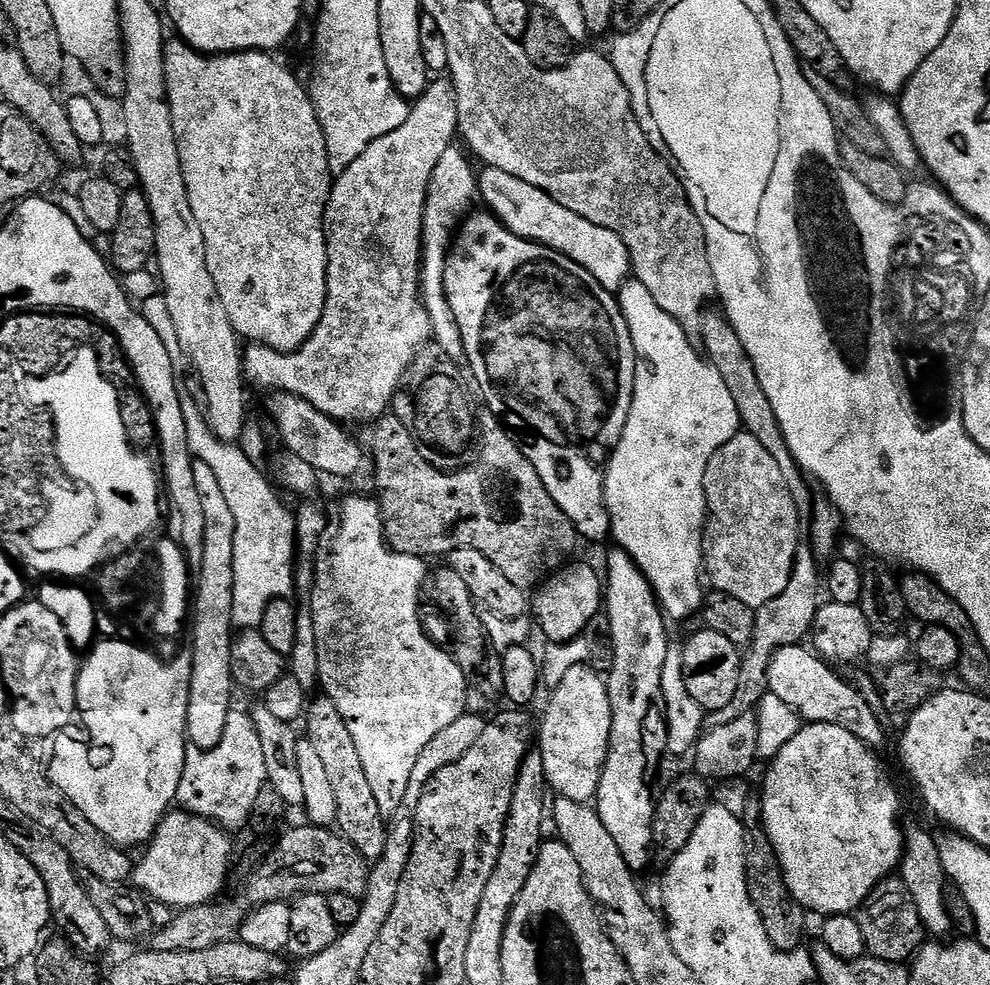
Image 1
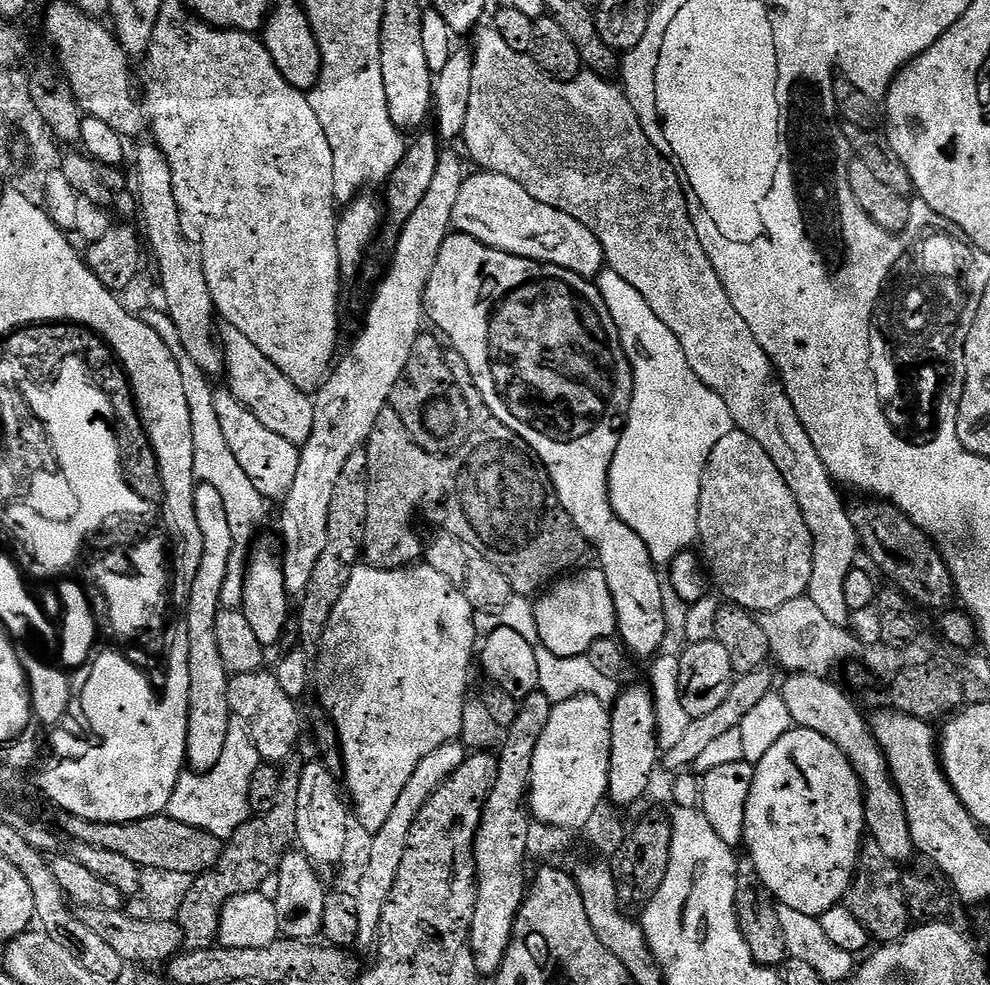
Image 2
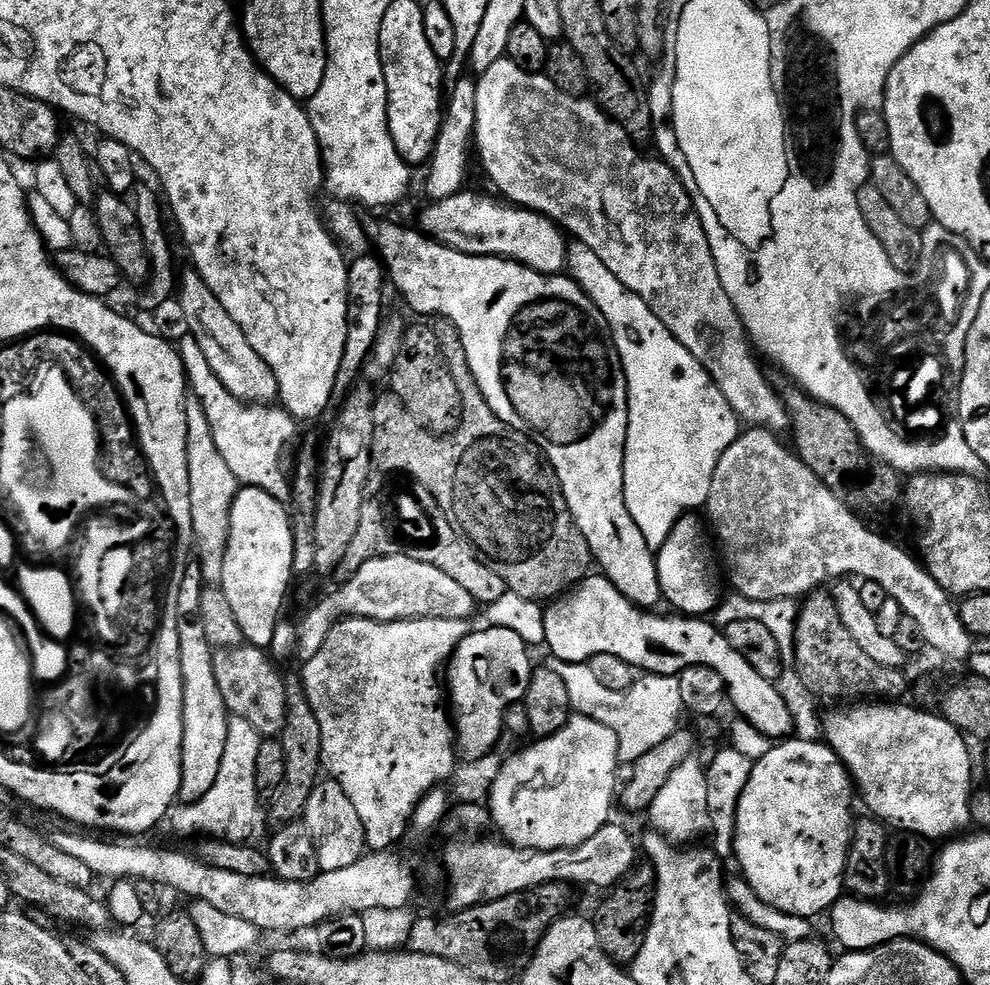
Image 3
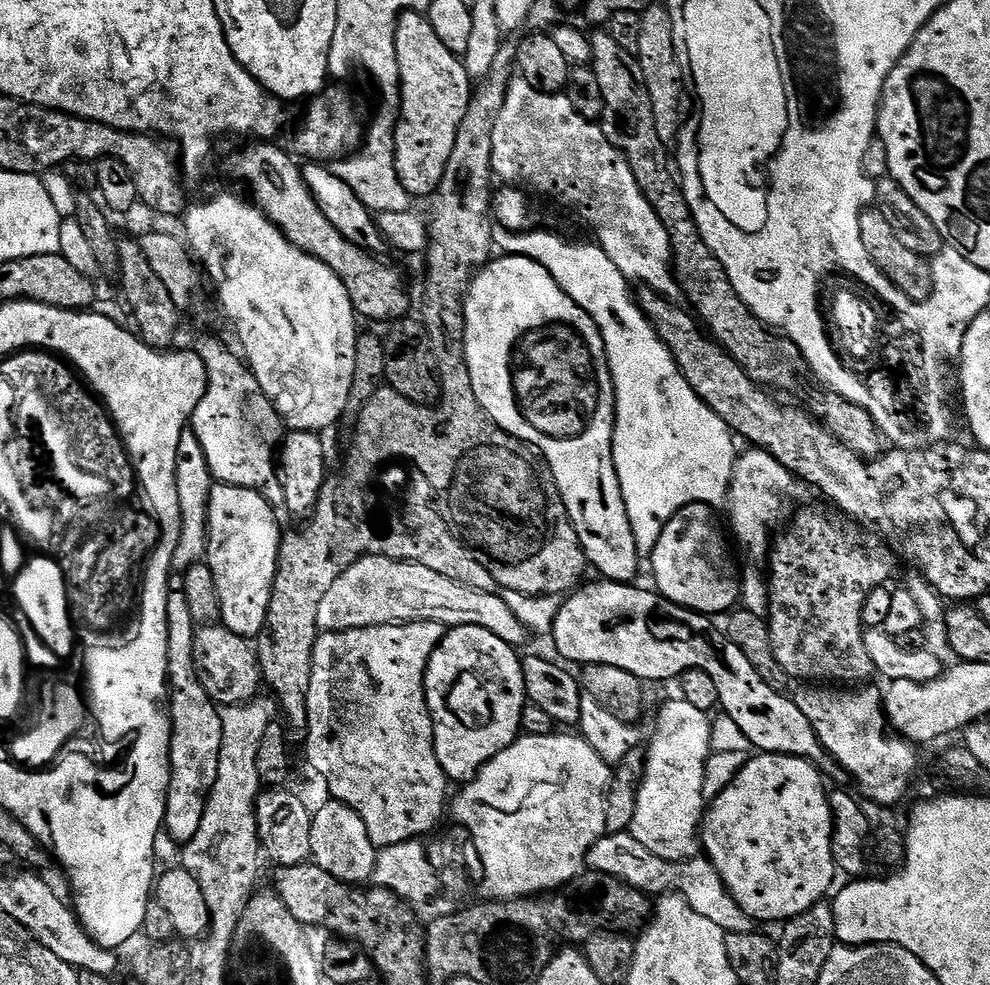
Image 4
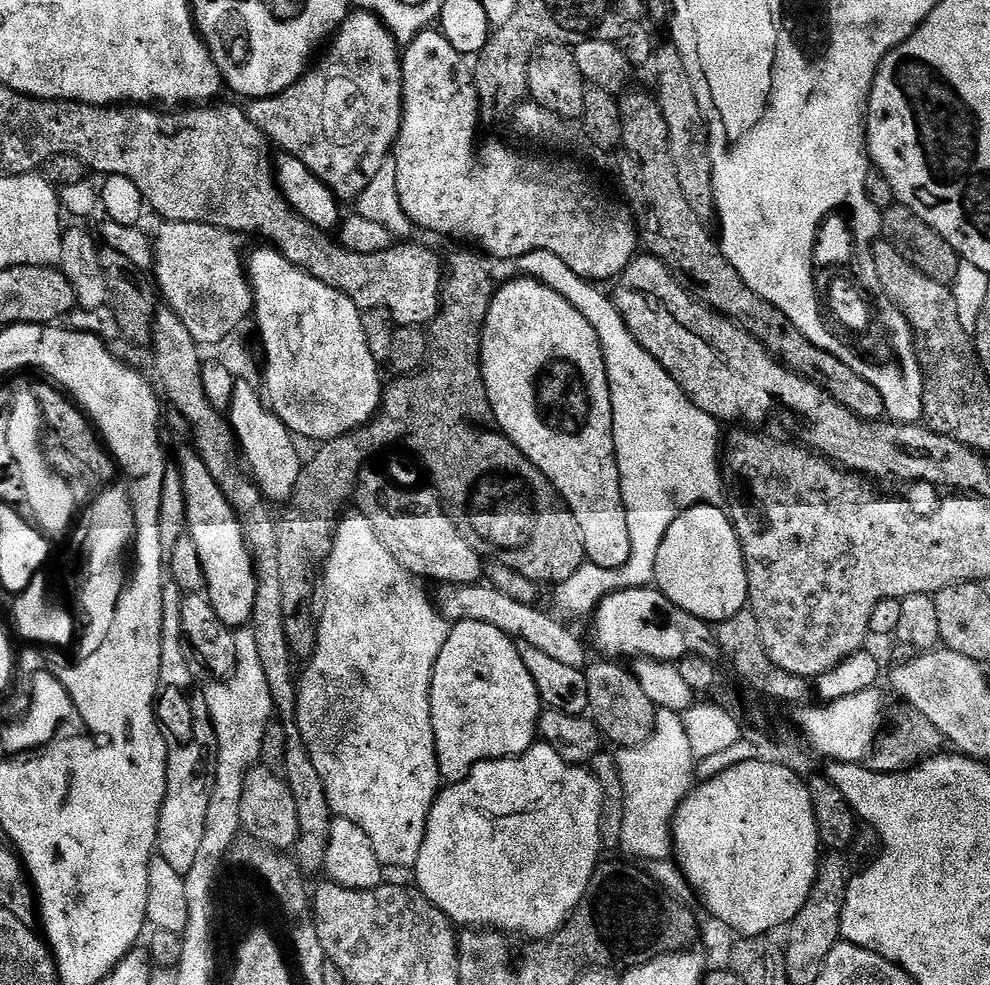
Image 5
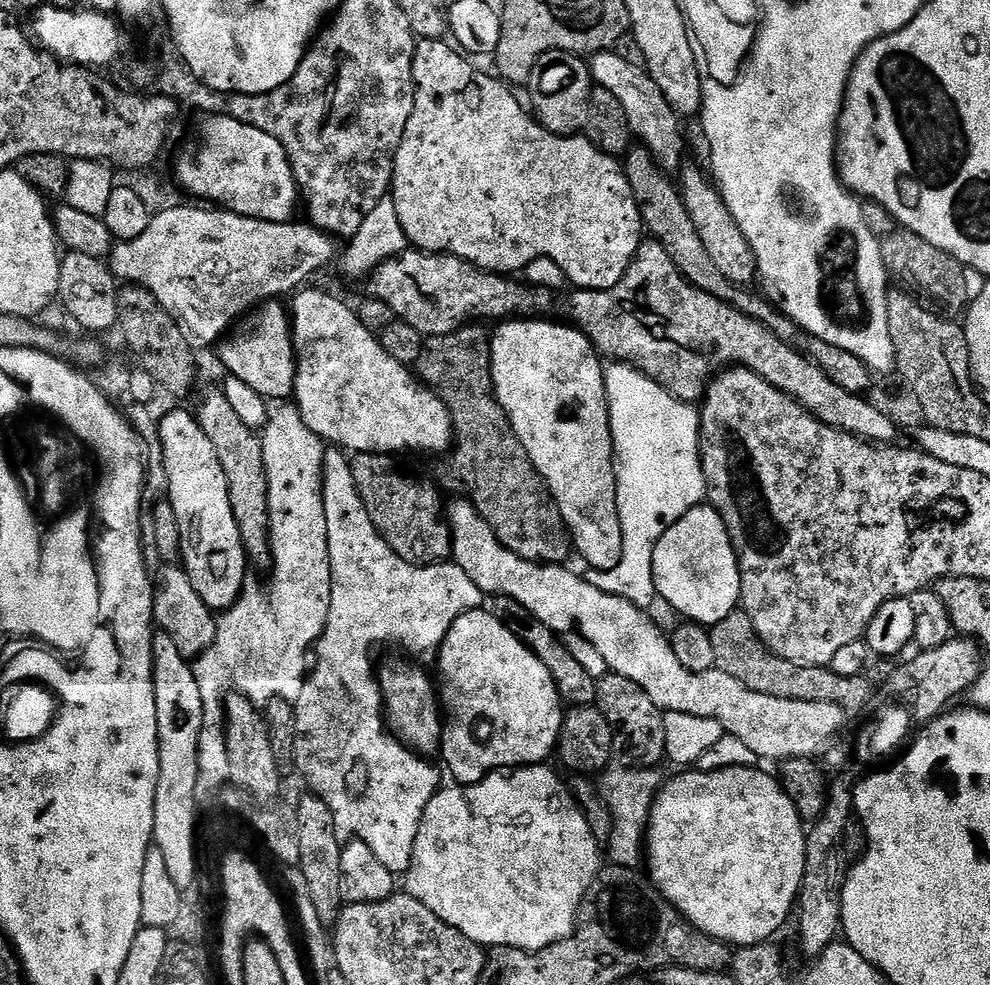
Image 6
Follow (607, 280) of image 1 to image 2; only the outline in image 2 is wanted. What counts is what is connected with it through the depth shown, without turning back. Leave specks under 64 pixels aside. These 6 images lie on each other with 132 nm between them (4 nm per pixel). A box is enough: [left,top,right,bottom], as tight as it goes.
[452,170,605,278]

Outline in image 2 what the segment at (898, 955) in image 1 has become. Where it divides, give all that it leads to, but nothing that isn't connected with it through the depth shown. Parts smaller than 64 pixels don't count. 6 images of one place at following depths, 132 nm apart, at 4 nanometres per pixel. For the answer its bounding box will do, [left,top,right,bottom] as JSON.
[846,839,914,945]

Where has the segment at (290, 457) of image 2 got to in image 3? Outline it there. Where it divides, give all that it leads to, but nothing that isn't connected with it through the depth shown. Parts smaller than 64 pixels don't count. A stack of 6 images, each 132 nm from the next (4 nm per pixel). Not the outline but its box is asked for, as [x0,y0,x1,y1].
[178,335,297,501]

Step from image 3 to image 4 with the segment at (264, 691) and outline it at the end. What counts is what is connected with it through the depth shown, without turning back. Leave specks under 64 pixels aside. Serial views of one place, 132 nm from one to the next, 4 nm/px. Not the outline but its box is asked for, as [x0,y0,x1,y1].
[194,623,262,705]

